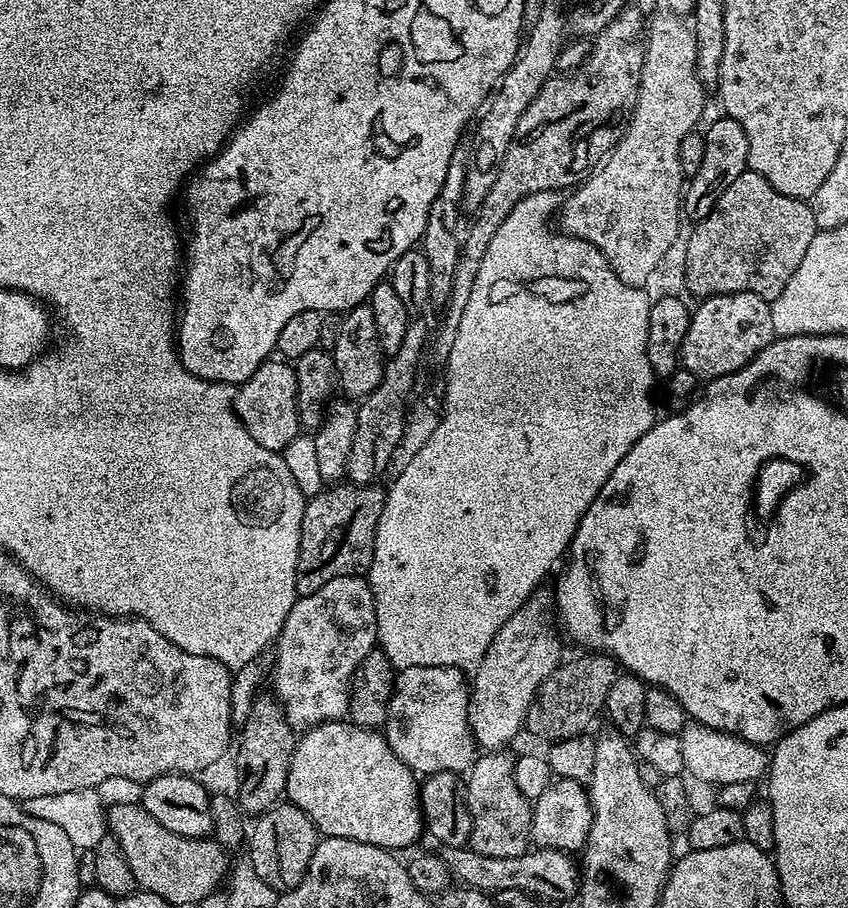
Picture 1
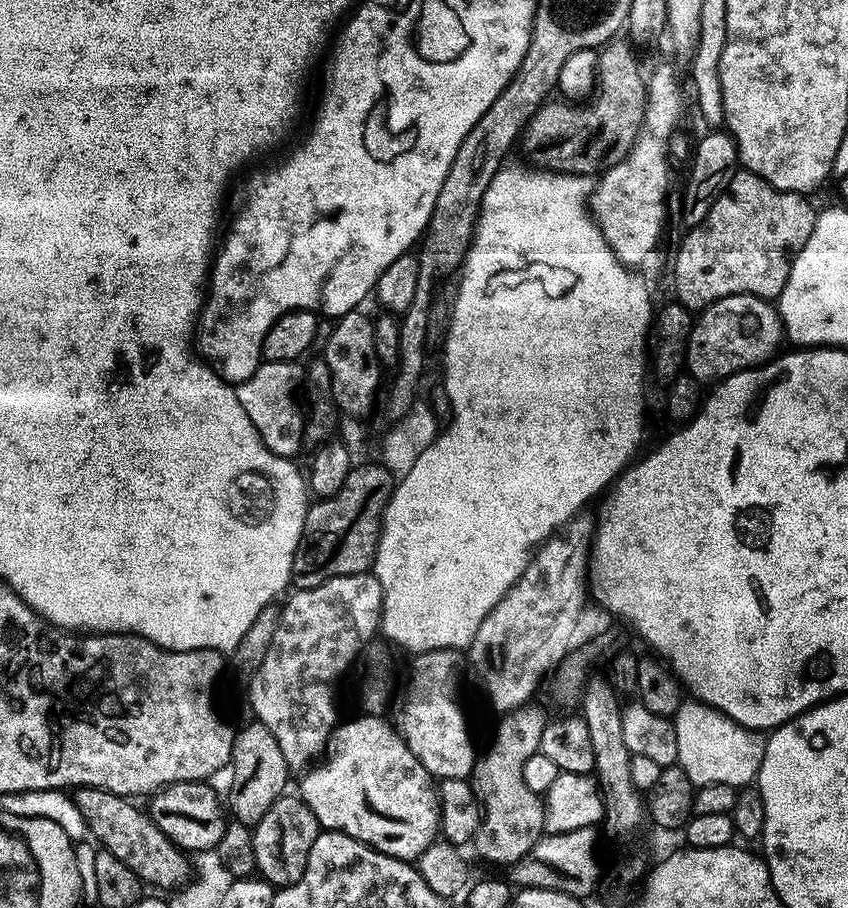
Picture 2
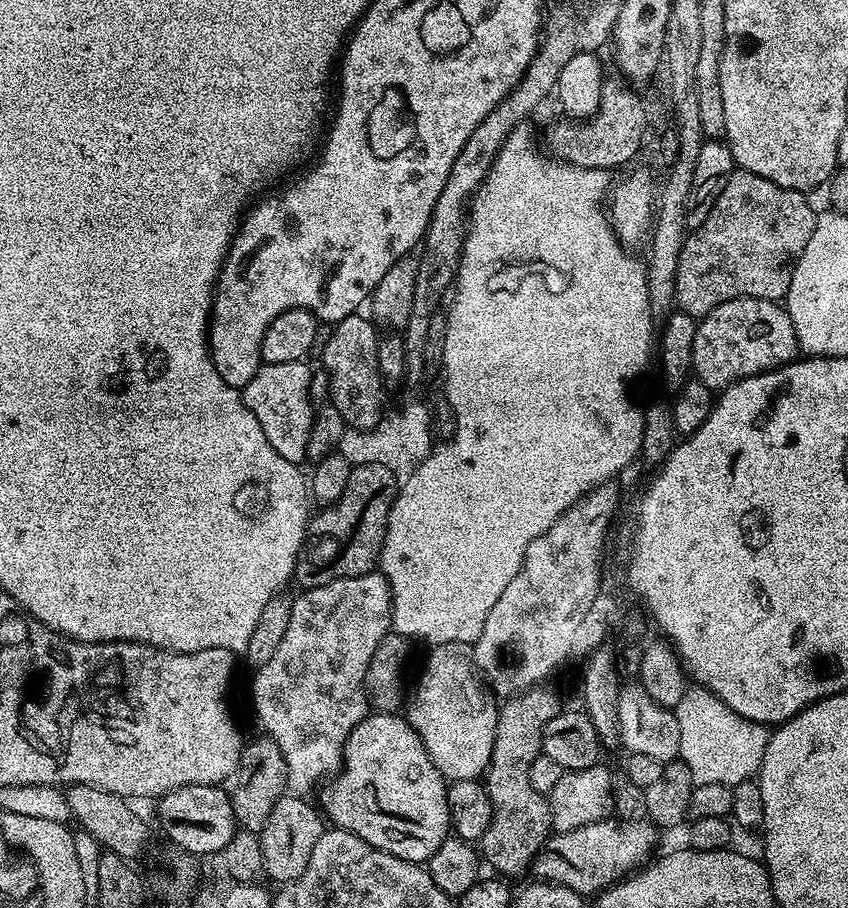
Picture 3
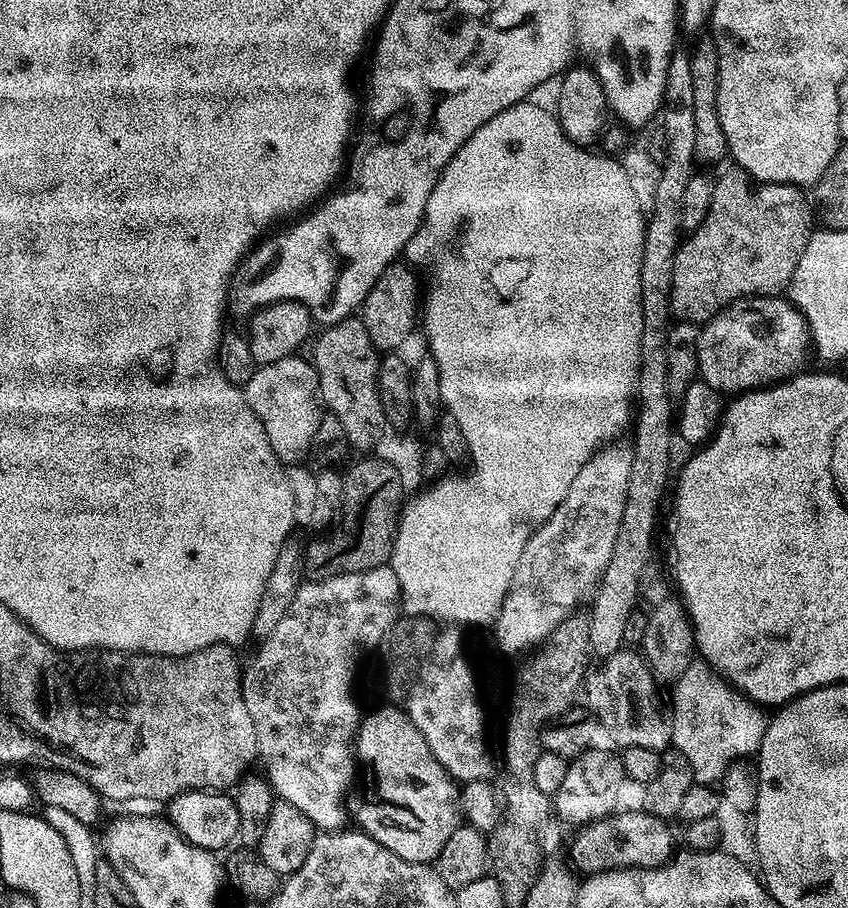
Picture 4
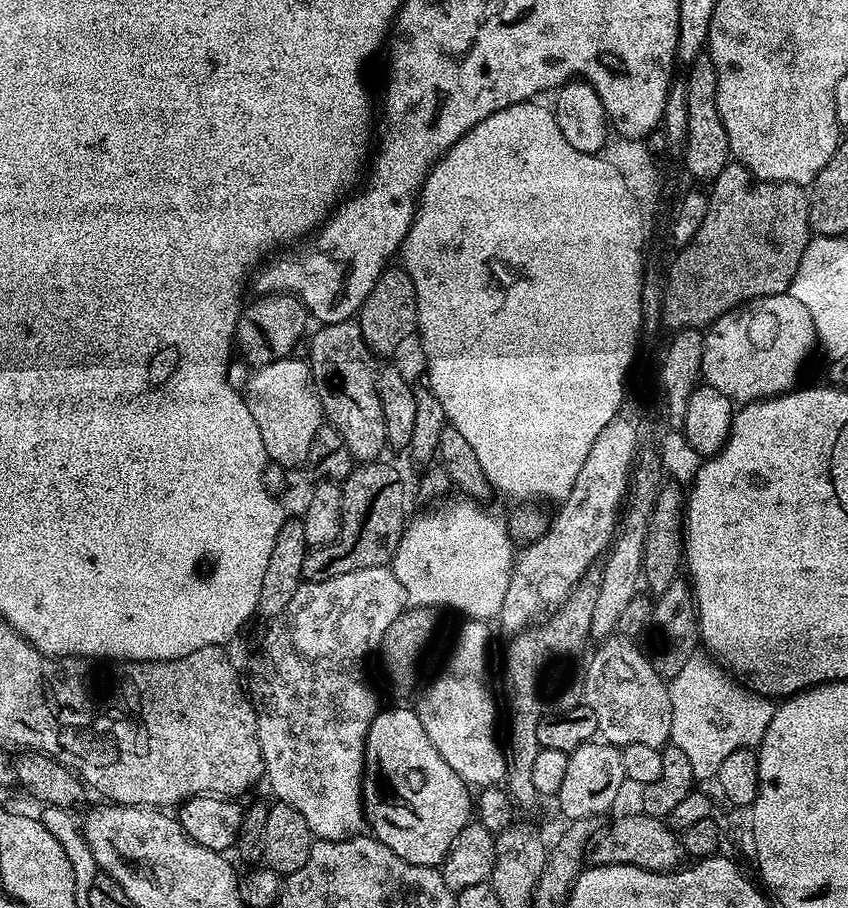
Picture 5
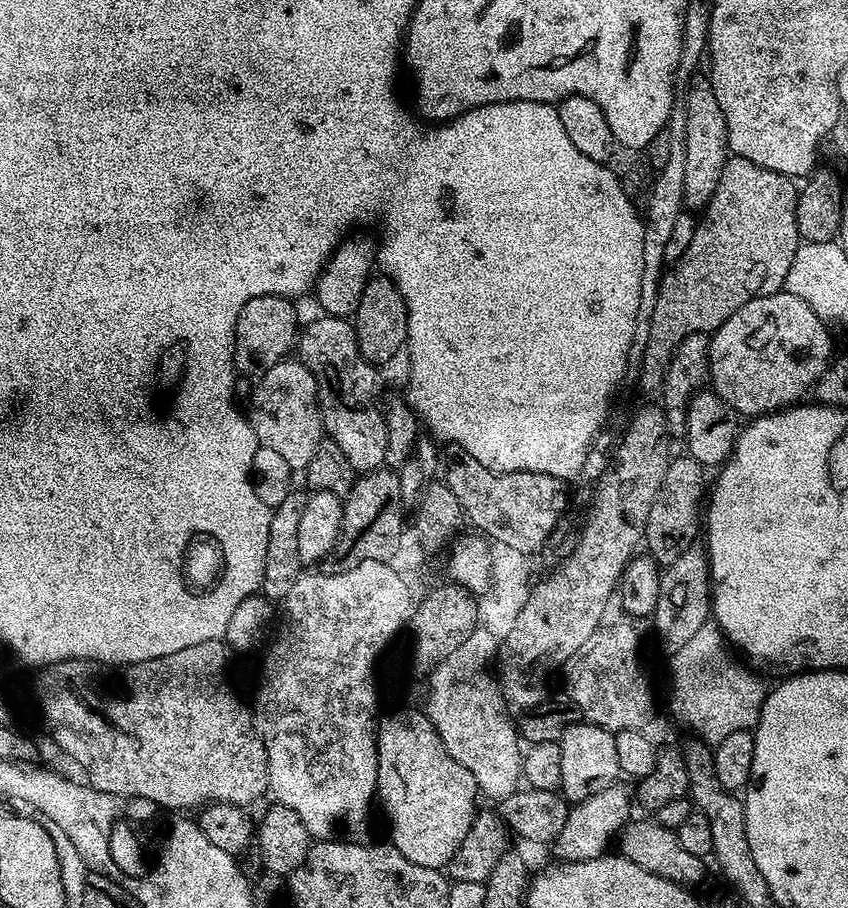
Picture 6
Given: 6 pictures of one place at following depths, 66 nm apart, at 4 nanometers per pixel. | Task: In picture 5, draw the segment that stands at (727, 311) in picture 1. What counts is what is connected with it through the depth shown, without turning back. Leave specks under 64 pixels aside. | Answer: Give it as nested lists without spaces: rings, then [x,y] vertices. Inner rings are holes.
[[[789,294],[759,296],[708,325],[702,350],[702,380],[714,390],[722,390],[733,402],[781,396],[797,387],[796,379],[817,344],[815,324],[797,298]]]

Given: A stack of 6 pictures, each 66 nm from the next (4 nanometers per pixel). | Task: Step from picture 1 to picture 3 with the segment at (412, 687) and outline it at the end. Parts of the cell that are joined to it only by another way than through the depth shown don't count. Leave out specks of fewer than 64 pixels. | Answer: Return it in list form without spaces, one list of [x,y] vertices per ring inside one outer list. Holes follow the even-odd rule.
[[[437,644],[429,652],[432,653],[420,672],[416,693],[406,700],[408,725],[424,743],[441,776],[449,781],[483,777],[496,745],[497,701],[486,691],[474,667],[469,645]]]

